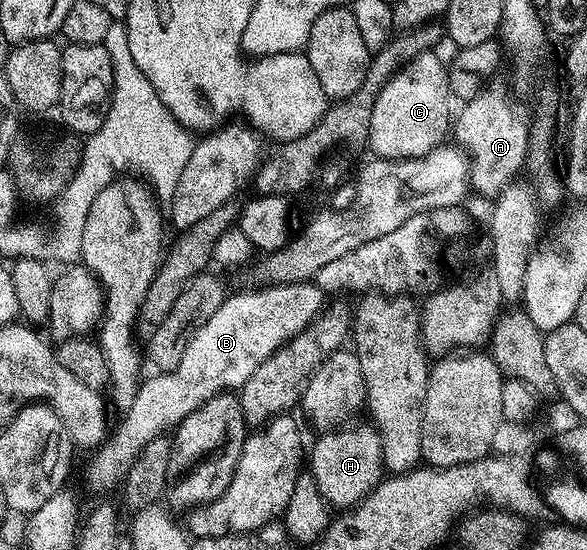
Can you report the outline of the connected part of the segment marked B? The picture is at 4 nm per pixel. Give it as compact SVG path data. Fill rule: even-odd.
M273 283L252 292L227 295L216 310L193 334L175 370L145 377L138 385L129 410L118 430L109 435L110 450L122 450L122 465L130 467L152 439L175 429L192 412L221 392L241 389L268 358L305 328L319 313L324 293L315 283Z

